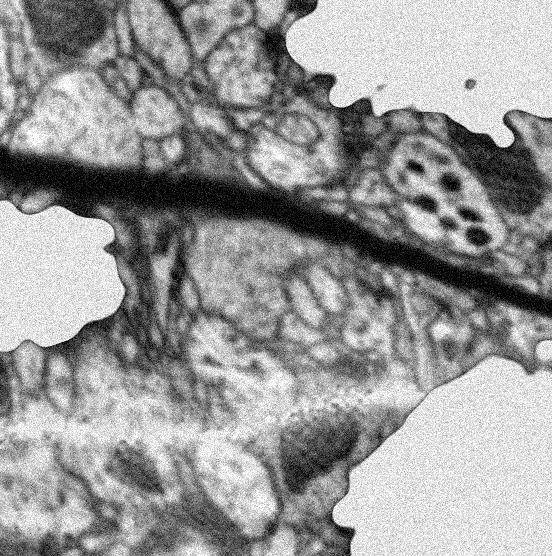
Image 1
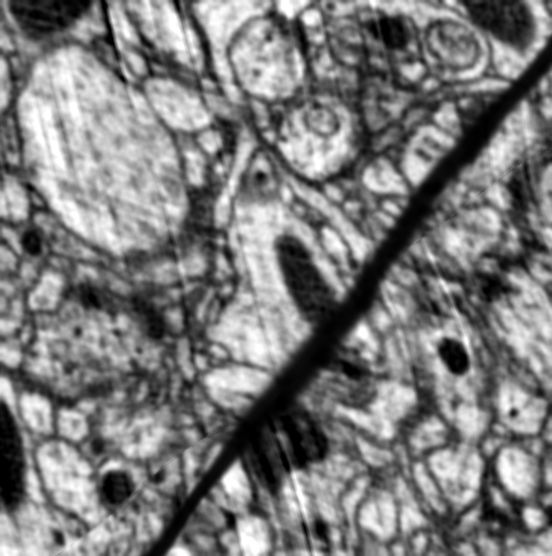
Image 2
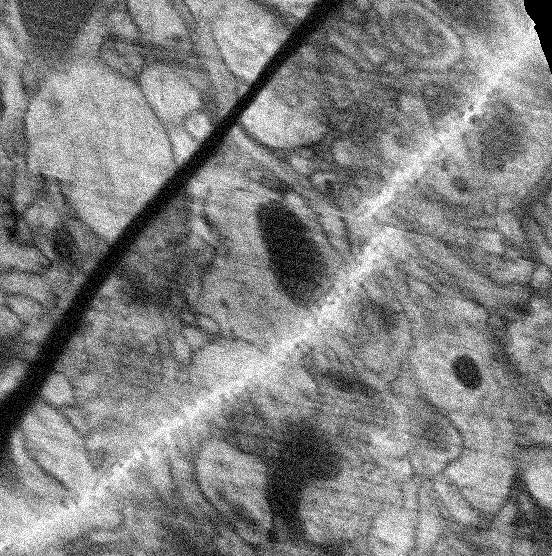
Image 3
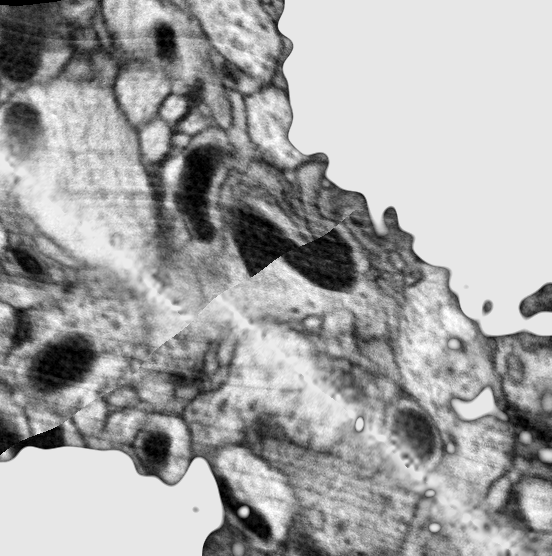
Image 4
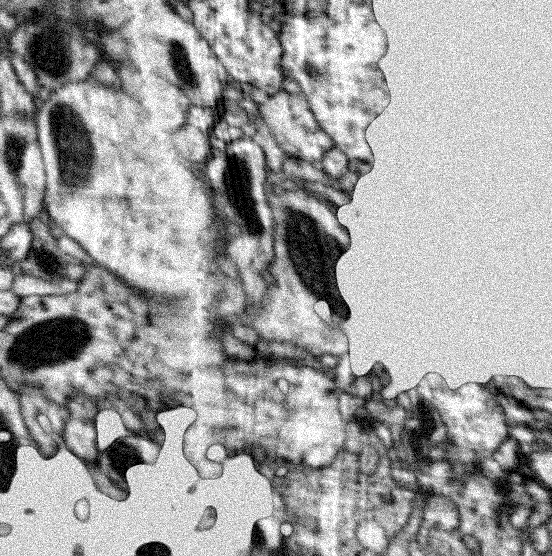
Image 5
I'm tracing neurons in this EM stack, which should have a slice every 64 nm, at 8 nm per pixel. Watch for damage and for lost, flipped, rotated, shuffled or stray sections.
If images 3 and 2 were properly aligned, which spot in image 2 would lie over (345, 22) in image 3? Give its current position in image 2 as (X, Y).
(387, 41)

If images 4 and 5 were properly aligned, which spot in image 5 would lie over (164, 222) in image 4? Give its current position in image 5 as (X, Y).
(216, 216)

